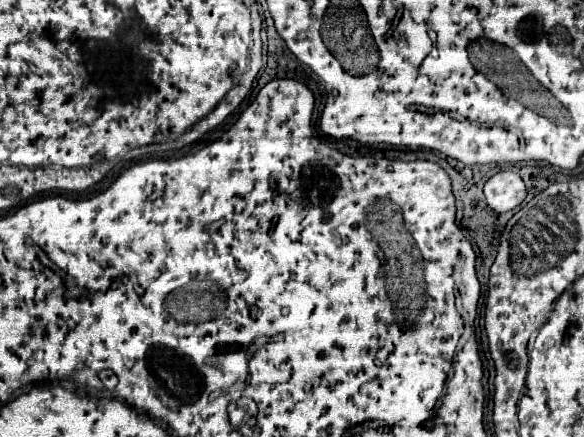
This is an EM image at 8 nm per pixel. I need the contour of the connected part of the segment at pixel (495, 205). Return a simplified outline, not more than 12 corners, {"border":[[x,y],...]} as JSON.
{"border":[[511,169],[489,177],[487,205],[495,213],[519,207],[527,195]]}

